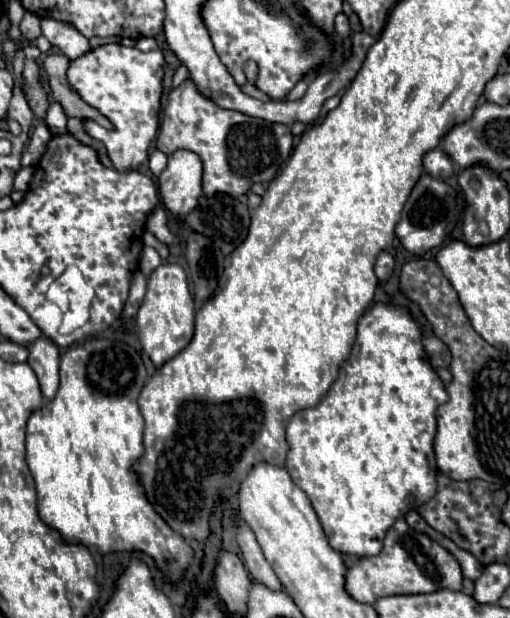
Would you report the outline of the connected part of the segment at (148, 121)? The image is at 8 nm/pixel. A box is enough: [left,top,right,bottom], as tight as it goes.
[68,43,164,171]

